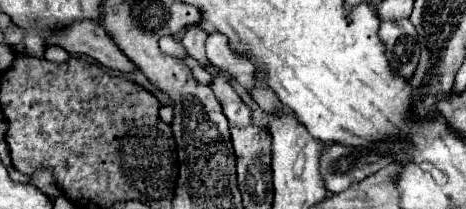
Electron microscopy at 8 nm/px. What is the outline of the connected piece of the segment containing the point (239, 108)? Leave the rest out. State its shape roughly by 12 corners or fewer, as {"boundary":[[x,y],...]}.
{"boundary":[[222,74],[214,90],[230,126],[248,126],[250,108]]}

